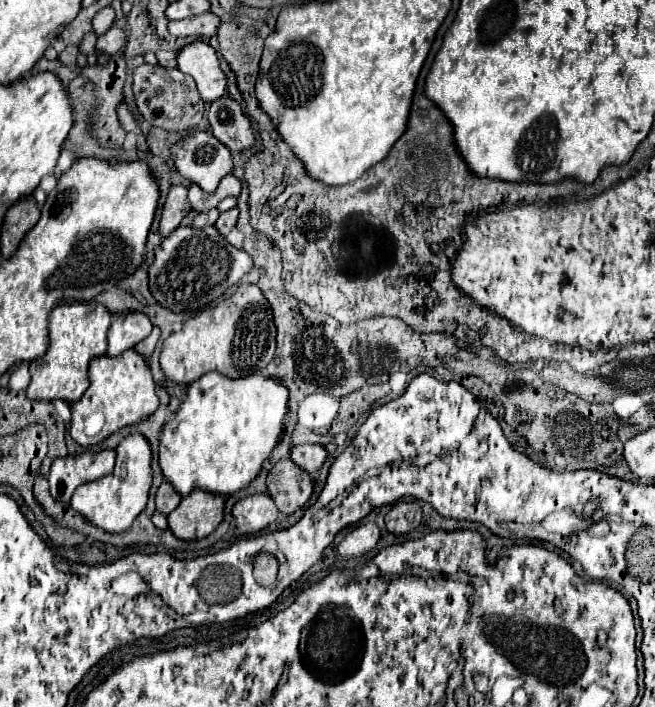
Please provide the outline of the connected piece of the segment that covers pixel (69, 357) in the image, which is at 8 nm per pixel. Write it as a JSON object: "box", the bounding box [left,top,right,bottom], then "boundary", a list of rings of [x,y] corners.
{"box":[26,302,112,402],"boundary":[[[78,302],[58,304],[50,312],[50,348],[46,356],[30,362],[30,384],[26,396],[30,400],[64,400],[76,402],[90,386],[88,362],[94,356],[106,354],[106,332],[110,328],[112,314],[102,304]]]}

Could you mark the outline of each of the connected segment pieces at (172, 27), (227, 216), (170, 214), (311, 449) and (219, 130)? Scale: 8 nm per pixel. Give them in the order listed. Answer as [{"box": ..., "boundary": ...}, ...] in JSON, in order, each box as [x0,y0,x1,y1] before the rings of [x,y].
[{"box":[168,12,220,36],"boundary":[[[202,12],[200,16],[190,16],[184,20],[168,22],[168,32],[174,36],[216,36],[220,20],[212,12]]]},{"box":[214,208,238,236],"boundary":[[[230,208],[228,212],[220,212],[218,220],[214,222],[214,228],[218,228],[218,232],[222,236],[226,236],[236,226],[236,218],[238,218],[238,210],[236,208]]]},{"box":[158,184,190,236],"boundary":[[[172,184],[162,208],[162,216],[160,216],[160,224],[158,224],[158,232],[162,236],[168,236],[176,226],[180,226],[182,218],[186,216],[186,212],[190,210],[190,204],[186,200],[188,190],[180,184]]]},{"box":[290,444,326,474],"boundary":[[[298,444],[290,448],[290,460],[302,470],[314,474],[326,460],[326,450],[320,444]]]},{"box":[208,94,254,152],"boundary":[[[228,94],[210,102],[208,118],[210,118],[212,134],[222,144],[226,144],[232,152],[254,148],[254,136],[252,136],[250,122],[244,116],[240,104]]]}]

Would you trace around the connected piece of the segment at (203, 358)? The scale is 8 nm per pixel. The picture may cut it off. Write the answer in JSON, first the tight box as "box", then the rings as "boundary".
{"box":[160,284,276,384],"boundary":[[[240,284],[234,296],[200,312],[198,316],[188,318],[180,332],[174,332],[164,340],[160,366],[164,376],[178,384],[192,384],[198,376],[210,370],[228,378],[244,378],[266,368],[266,364],[274,358],[274,350],[276,328],[268,300],[258,286]]]}

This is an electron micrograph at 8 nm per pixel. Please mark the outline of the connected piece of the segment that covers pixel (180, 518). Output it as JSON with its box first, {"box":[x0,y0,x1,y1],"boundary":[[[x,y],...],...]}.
{"box":[168,490,224,540],"boundary":[[[194,490],[190,496],[184,496],[180,506],[168,514],[168,524],[170,524],[170,532],[180,538],[180,540],[198,540],[198,538],[206,538],[210,532],[214,532],[218,528],[218,524],[224,518],[224,498],[218,494],[210,494],[210,492],[202,492],[202,490]]]}

